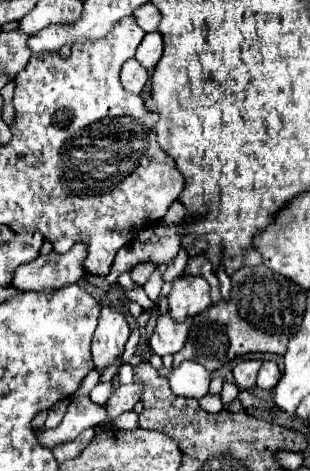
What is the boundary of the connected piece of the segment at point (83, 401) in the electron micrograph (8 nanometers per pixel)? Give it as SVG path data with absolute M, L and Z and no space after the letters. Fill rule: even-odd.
M84 396L84 398L72 400L62 422L52 430L40 432L38 440L46 448L56 448L60 444L72 442L82 430L96 426L96 424L106 424L106 422L108 422L108 414L104 406L94 404L88 396Z

